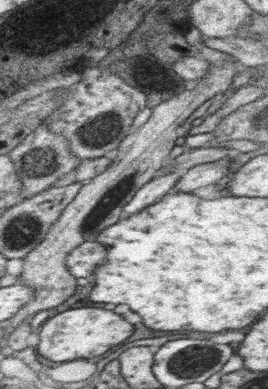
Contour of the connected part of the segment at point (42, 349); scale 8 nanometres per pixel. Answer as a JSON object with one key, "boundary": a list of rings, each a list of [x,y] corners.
{"boundary":[[[72,308],[46,319],[35,338],[36,354],[52,362],[70,362],[80,358],[94,359],[101,354],[124,344],[134,332],[134,325],[128,324],[121,314],[104,308]]]}

